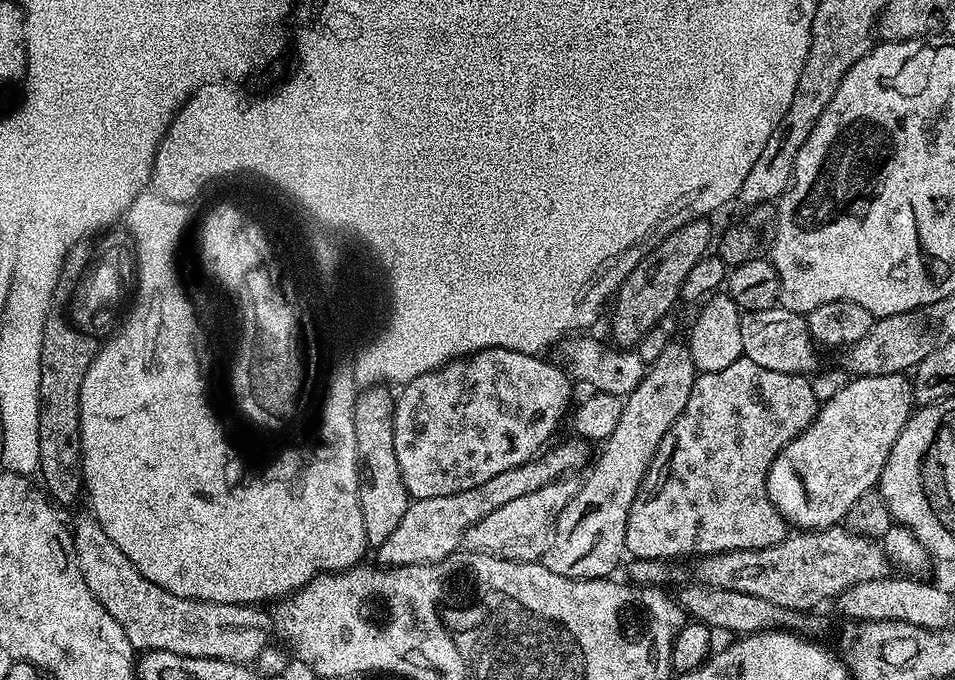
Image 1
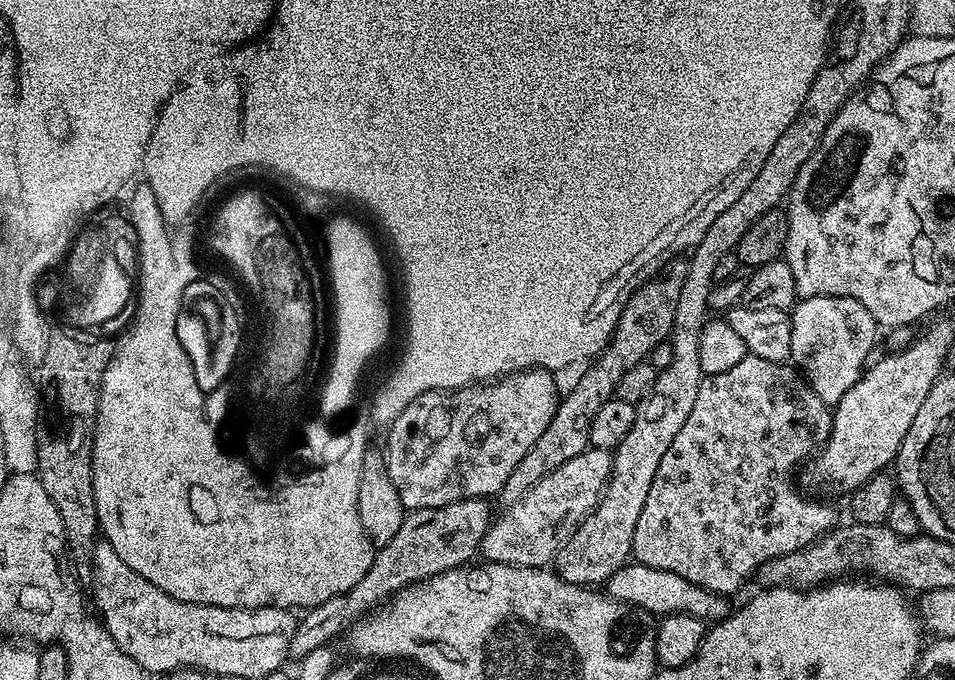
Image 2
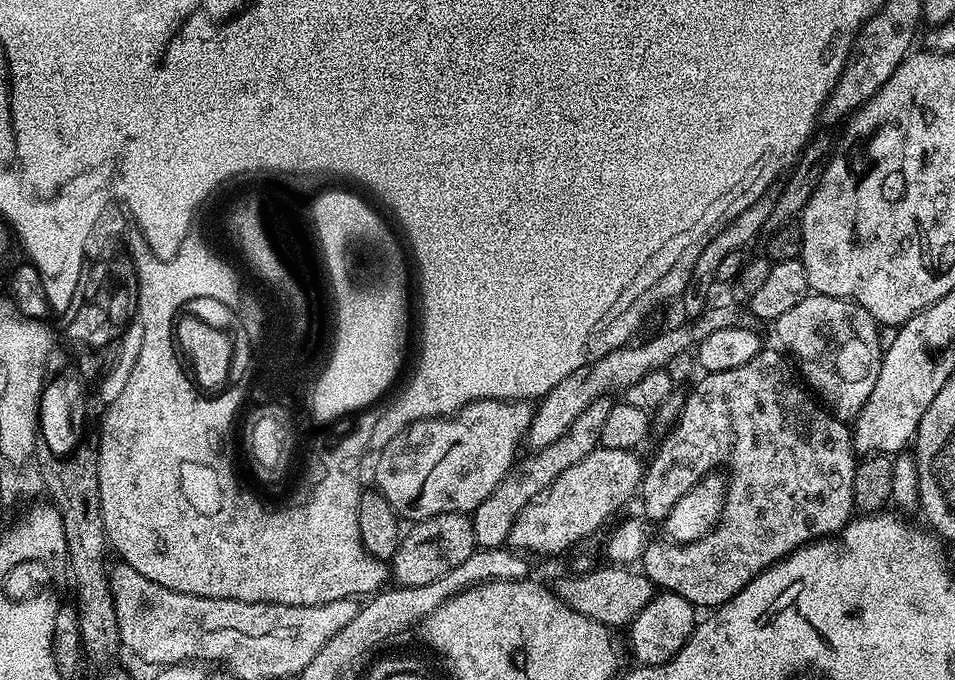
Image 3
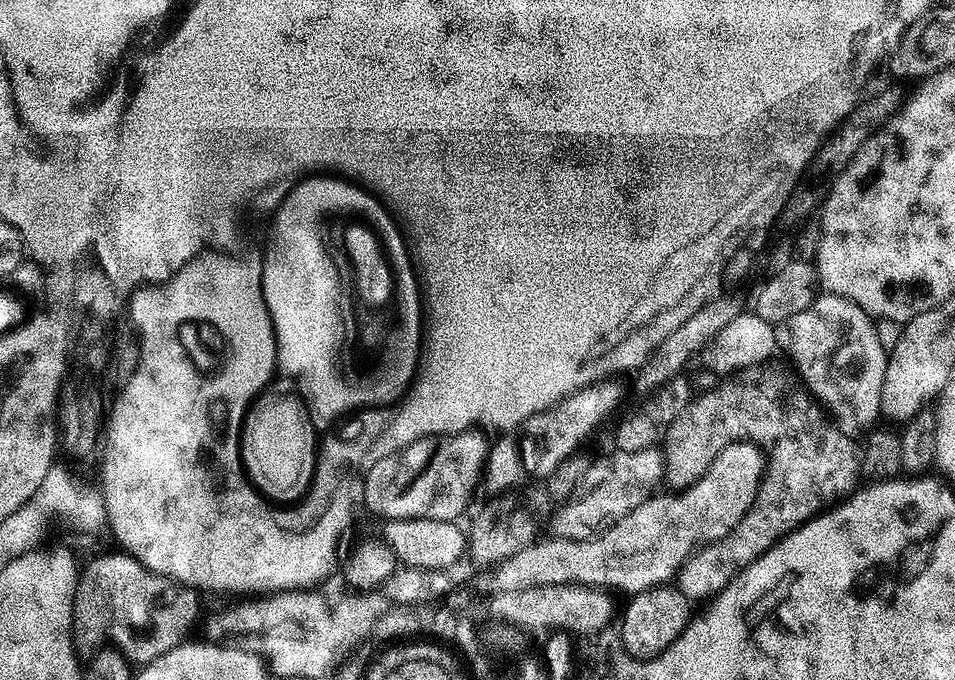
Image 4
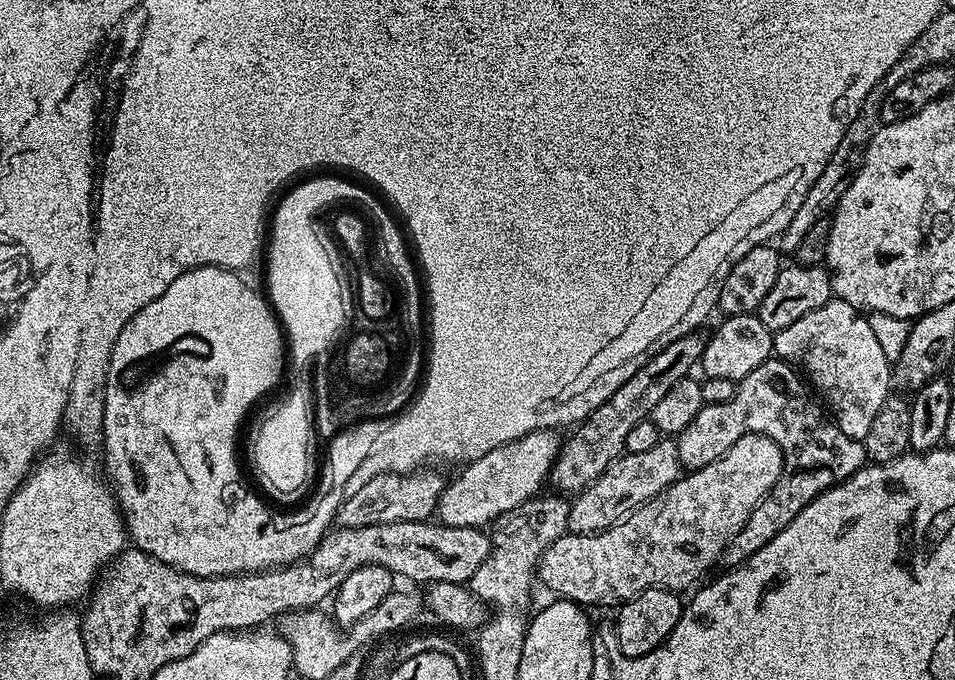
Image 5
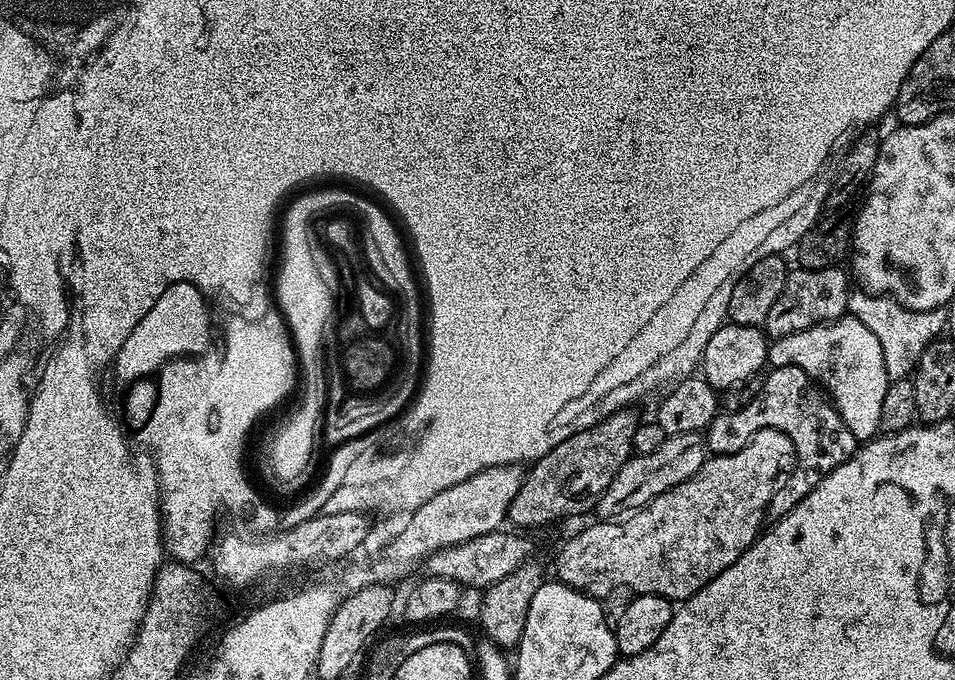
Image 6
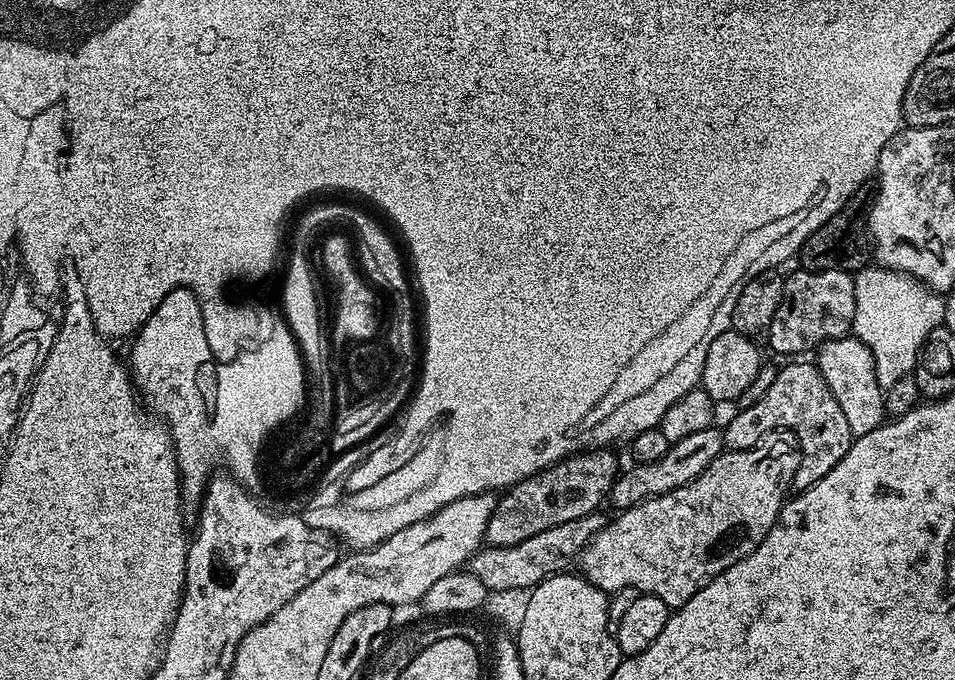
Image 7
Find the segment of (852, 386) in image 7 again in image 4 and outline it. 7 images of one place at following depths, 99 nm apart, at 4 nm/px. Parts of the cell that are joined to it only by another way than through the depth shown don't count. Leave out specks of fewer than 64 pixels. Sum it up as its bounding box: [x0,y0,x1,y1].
[778,298,886,438]

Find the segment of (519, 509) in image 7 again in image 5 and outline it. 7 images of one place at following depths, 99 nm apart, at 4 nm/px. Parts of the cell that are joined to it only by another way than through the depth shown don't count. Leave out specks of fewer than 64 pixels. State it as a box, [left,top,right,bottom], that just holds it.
[549,333,707,494]

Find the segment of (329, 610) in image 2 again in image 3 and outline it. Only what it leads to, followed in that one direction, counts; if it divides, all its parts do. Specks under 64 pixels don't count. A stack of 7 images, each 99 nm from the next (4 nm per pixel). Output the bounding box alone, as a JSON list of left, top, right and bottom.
[390,512,478,587]

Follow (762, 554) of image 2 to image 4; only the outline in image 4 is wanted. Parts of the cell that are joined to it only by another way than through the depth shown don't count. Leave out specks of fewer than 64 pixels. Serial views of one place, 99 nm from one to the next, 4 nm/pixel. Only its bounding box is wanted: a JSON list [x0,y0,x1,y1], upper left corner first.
[663,363,861,602]

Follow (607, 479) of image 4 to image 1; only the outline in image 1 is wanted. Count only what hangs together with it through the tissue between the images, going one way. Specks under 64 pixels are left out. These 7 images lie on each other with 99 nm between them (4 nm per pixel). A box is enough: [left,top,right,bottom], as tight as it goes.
[466,474,581,564]

